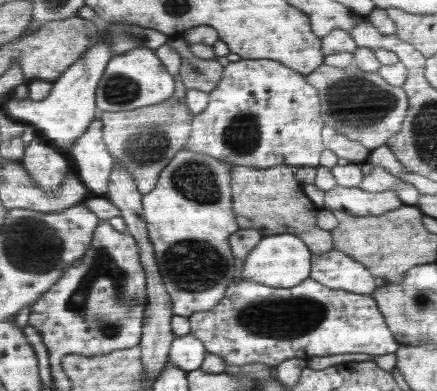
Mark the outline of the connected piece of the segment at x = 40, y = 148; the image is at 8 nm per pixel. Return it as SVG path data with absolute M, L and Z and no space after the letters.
M34 138L25 148L22 160L30 175L44 188L44 192L56 192L69 170L67 158L52 147L42 144L38 138Z

